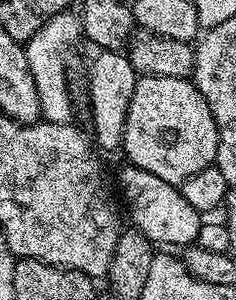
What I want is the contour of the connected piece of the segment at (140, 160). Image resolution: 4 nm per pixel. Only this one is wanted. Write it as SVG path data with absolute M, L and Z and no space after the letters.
M139 75L127 108L120 148L122 152L126 151L125 159L129 163L143 168L149 174L156 174L157 178L162 178L164 182L181 185L183 180L211 167L218 159L218 131L212 118L212 110L208 110L208 102L204 102L204 98L189 79Z

